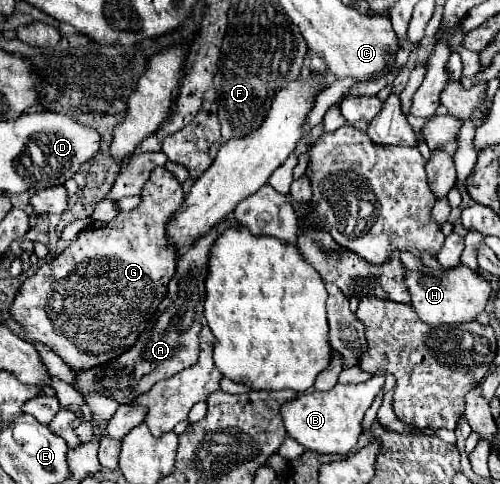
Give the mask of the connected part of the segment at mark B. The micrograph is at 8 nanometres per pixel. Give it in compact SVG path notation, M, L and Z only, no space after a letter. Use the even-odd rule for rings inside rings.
M372 376L362 384L336 384L328 392L306 392L298 398L282 404L282 418L288 436L300 442L306 450L322 454L346 456L358 442L364 412L372 406L376 394L382 390L384 378Z

